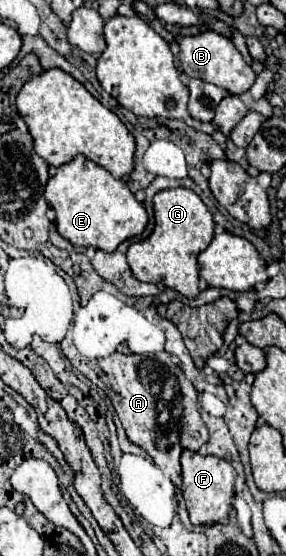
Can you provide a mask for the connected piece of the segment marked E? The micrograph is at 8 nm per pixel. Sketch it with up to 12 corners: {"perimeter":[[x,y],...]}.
{"perimeter":[[84,156],[44,198],[58,234],[112,252],[148,224],[126,182]]}

